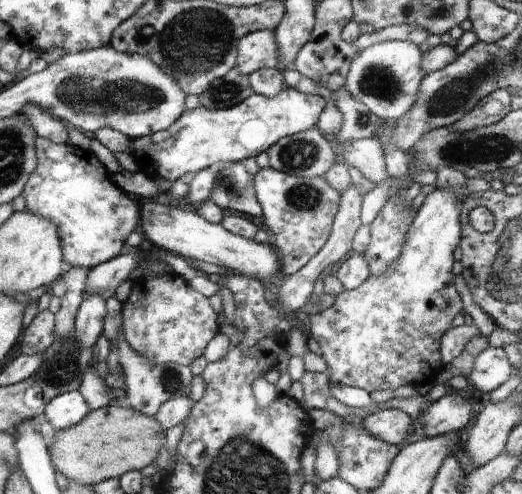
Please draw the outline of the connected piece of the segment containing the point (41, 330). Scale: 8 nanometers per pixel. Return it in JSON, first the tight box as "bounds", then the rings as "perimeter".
{"bounds":[20,309,55,354],"perimeter":[[[50,309],[39,312],[29,326],[25,327],[20,341],[24,354],[43,353],[55,340],[55,314]]]}

